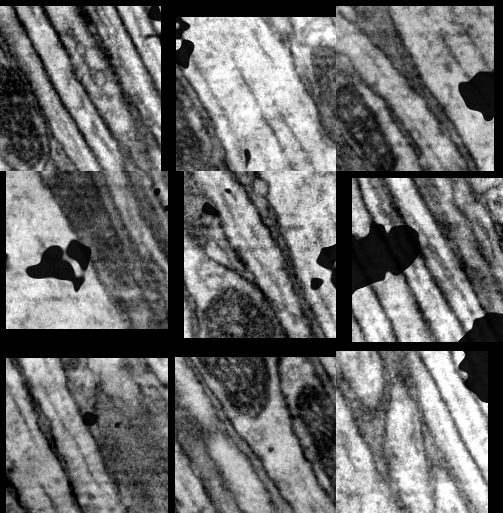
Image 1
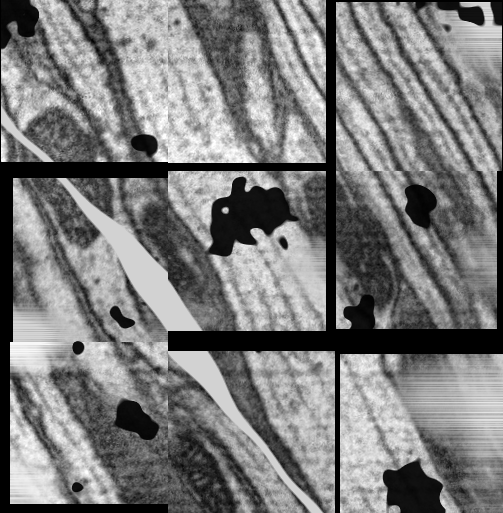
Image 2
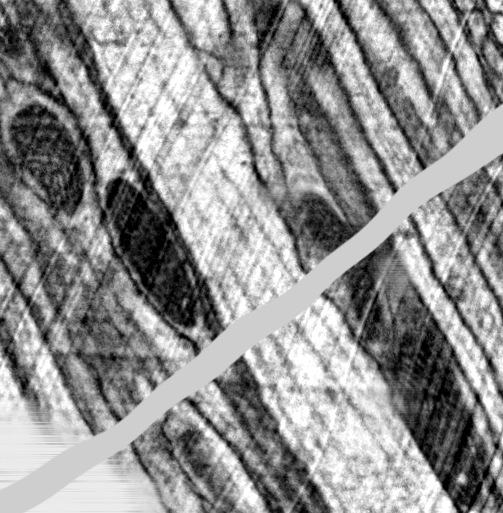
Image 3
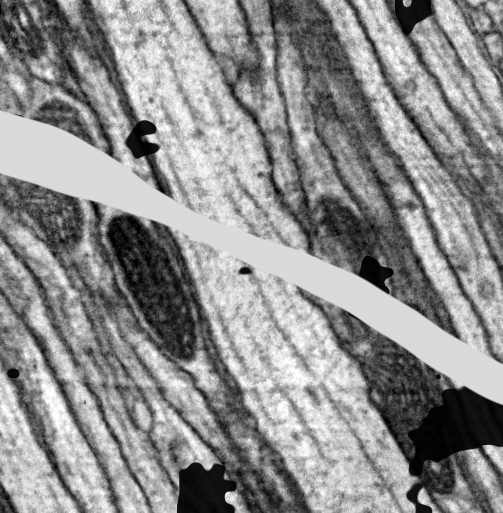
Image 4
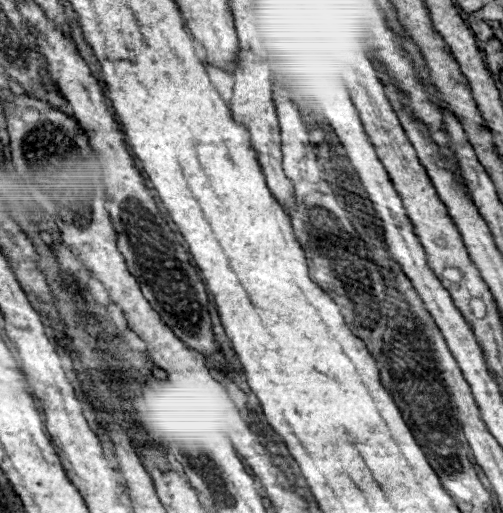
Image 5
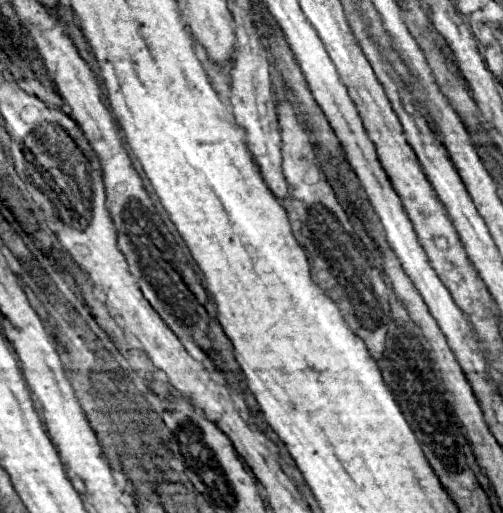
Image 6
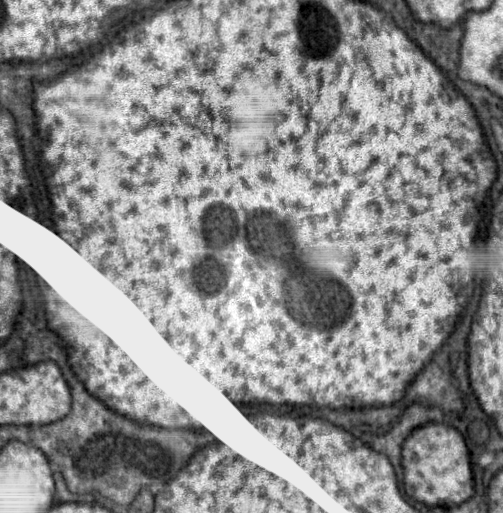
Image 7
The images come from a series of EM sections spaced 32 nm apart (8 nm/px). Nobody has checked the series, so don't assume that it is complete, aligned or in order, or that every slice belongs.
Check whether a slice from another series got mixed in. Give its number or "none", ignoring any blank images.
7

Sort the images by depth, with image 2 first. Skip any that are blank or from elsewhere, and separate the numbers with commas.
2, 1, 6, 5, 3, 4

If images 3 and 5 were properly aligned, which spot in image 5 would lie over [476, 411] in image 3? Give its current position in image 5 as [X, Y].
[460, 388]

